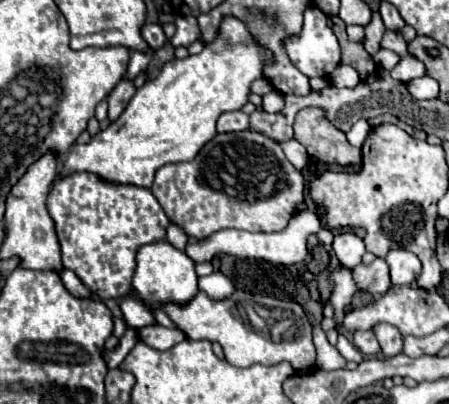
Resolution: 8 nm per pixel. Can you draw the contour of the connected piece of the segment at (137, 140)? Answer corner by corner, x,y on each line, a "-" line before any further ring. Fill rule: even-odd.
224,18
220,36
206,44
200,54
188,56
184,60
170,60
154,80
148,80
142,88
136,90
134,98
128,102
118,120
110,122
108,128
92,136
88,144
74,144
72,150
64,156
64,166
60,168
56,180
60,180
60,176
70,176
72,172
92,172
96,176
104,176
104,180
112,180
112,184
136,184
150,188
158,168
166,164
190,162
200,152
200,148
214,138
218,116
226,110
240,110
246,104
250,82
262,76
262,66
268,60
272,60
272,56
262,52
250,40
246,26
238,18

